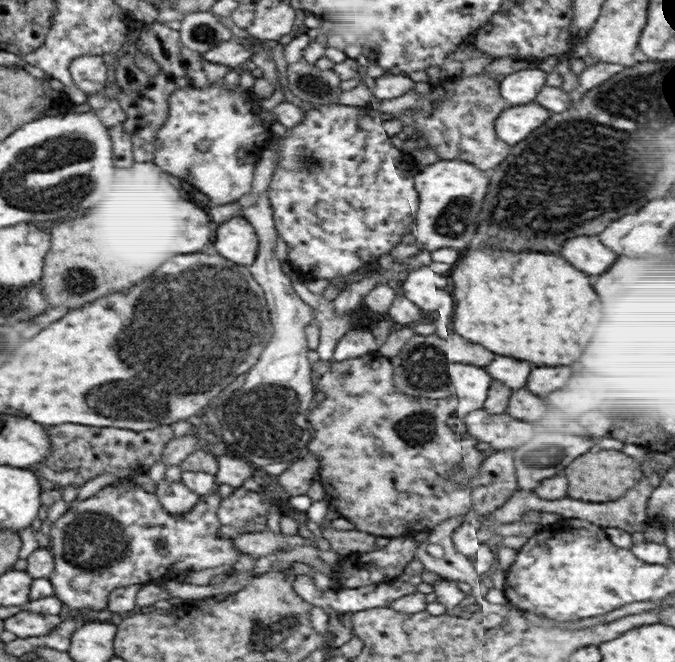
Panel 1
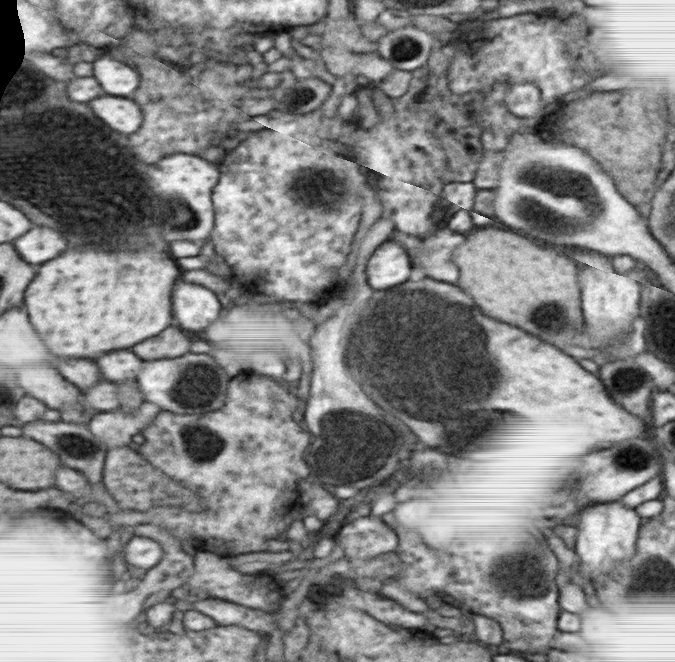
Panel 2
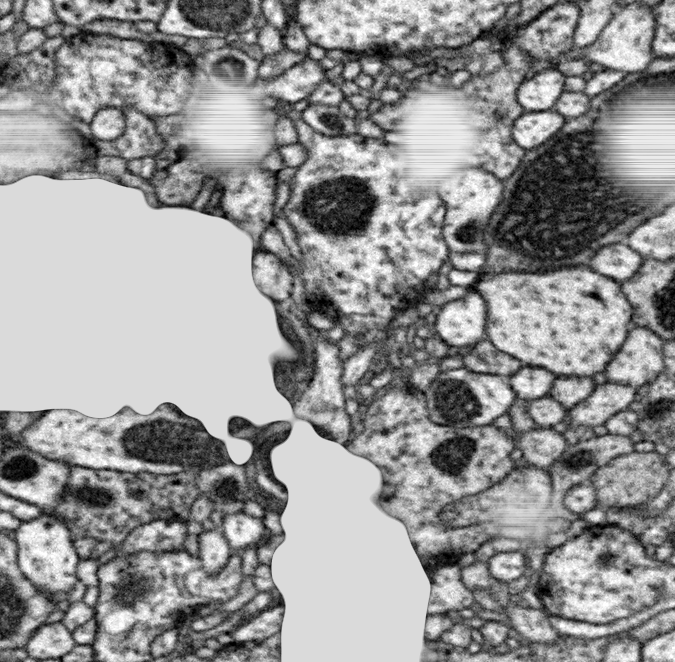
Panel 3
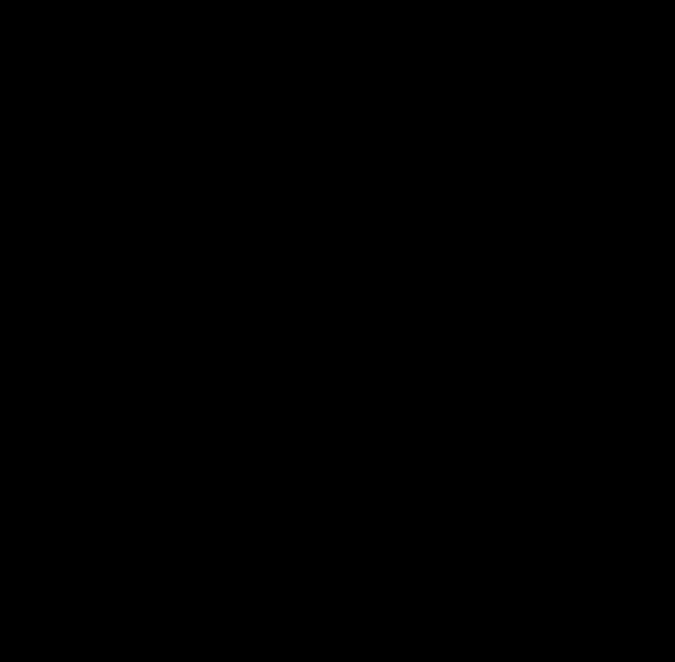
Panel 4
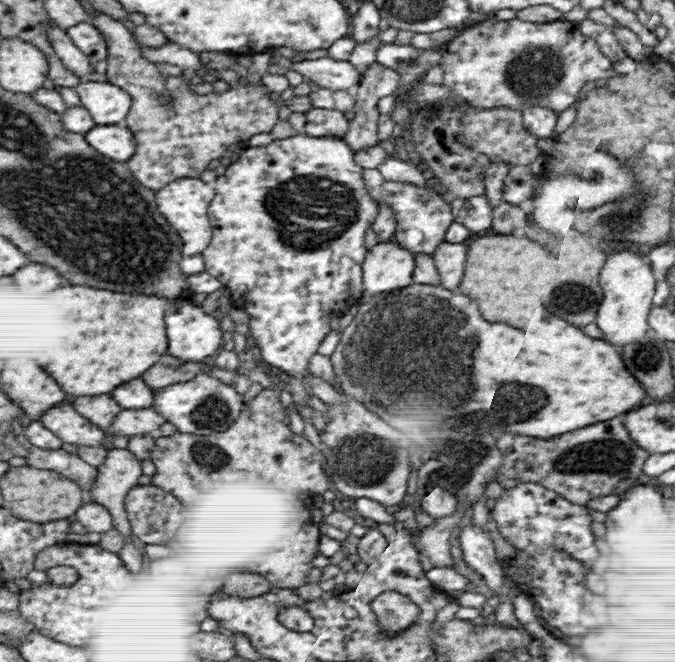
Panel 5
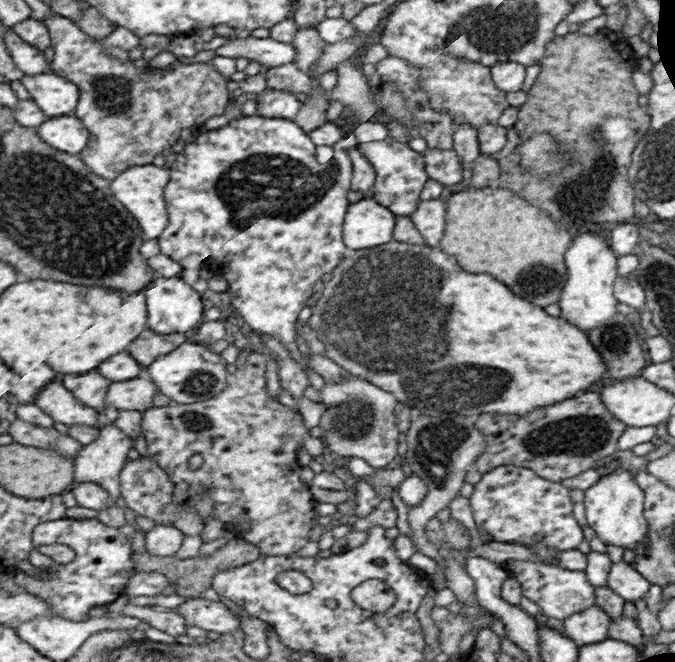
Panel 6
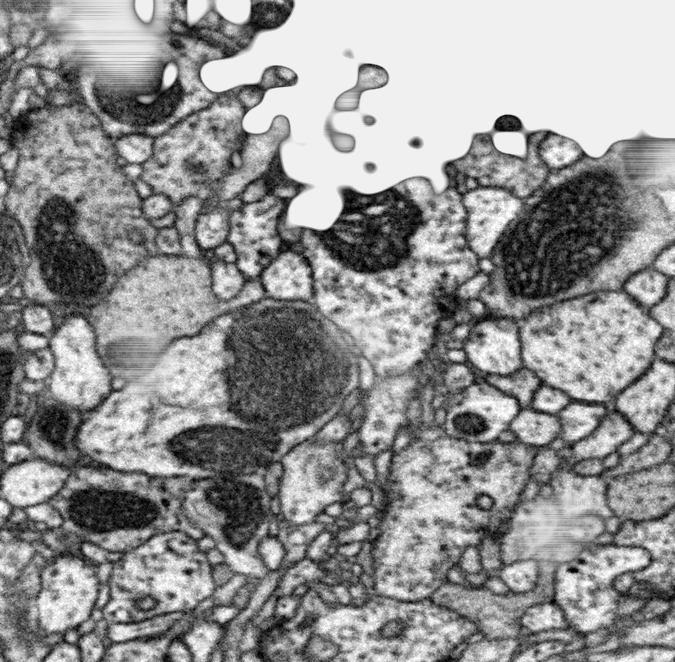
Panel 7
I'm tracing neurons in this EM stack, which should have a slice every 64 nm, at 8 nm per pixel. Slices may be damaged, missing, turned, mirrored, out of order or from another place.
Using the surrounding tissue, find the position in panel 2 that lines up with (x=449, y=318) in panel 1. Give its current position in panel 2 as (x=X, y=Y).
(x=177, y=312)

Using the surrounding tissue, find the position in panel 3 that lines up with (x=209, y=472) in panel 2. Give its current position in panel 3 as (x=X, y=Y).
(x=445, y=486)

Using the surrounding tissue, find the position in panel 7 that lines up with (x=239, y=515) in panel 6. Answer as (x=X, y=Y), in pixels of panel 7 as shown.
(x=446, y=558)

